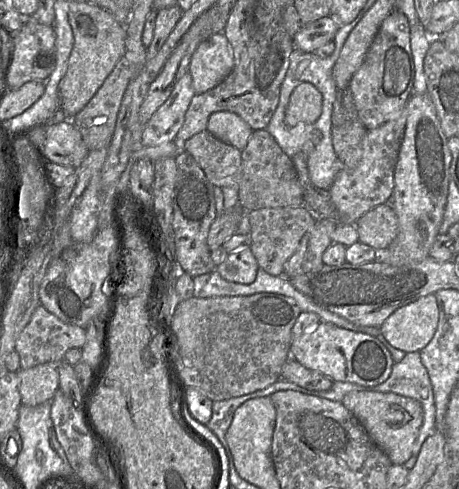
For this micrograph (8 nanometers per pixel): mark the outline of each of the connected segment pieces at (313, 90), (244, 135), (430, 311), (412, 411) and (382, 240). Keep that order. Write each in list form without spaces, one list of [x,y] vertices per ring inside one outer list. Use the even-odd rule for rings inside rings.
[[[310,83],[298,85],[288,103],[285,113],[285,123],[294,127],[298,123],[313,124],[322,112],[322,95],[318,89]]]
[[[221,111],[211,114],[207,130],[222,142],[243,150],[253,133],[251,127],[237,114]]]
[[[429,294],[398,308],[379,330],[393,347],[420,352],[433,338],[438,321],[438,302],[435,294]]]
[[[352,391],[344,396],[341,403],[357,418],[371,440],[385,452],[393,465],[404,466],[413,456],[413,448],[424,421],[419,401],[392,392]]]
[[[390,203],[380,204],[356,222],[356,229],[360,242],[375,250],[383,250],[398,234],[398,218]]]

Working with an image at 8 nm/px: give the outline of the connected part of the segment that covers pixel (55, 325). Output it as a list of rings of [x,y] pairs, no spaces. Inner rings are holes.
[[[41,304],[35,309],[31,320],[19,334],[15,350],[20,356],[21,369],[29,369],[48,362],[62,362],[70,348],[82,348],[86,341],[85,329],[65,323]]]

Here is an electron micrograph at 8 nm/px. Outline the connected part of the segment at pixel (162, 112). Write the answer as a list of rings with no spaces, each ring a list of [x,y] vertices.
[[[187,72],[176,82],[167,100],[144,126],[141,145],[158,146],[173,141],[183,125],[185,113],[195,94],[192,76]]]

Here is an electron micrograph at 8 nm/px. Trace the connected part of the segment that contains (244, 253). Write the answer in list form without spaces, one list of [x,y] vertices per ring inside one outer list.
[[[250,246],[233,250],[216,267],[216,271],[227,281],[239,284],[251,284],[255,281],[259,265]]]

